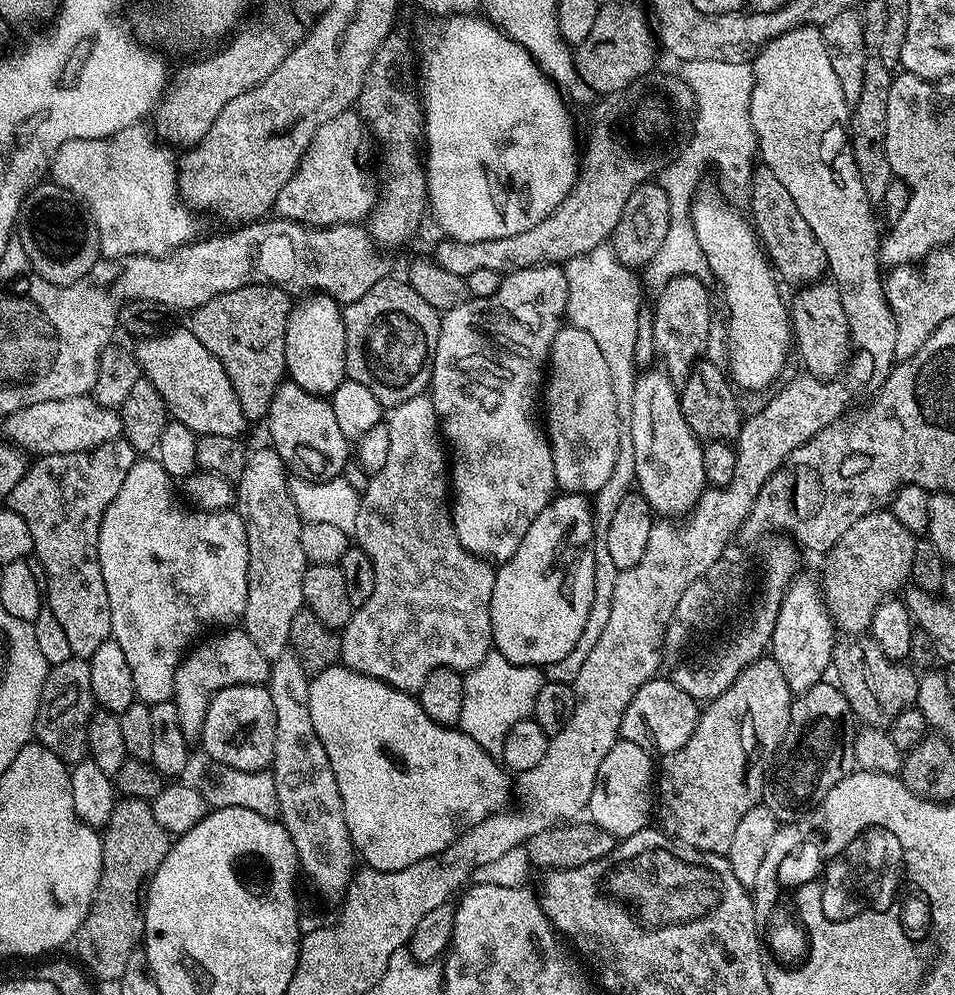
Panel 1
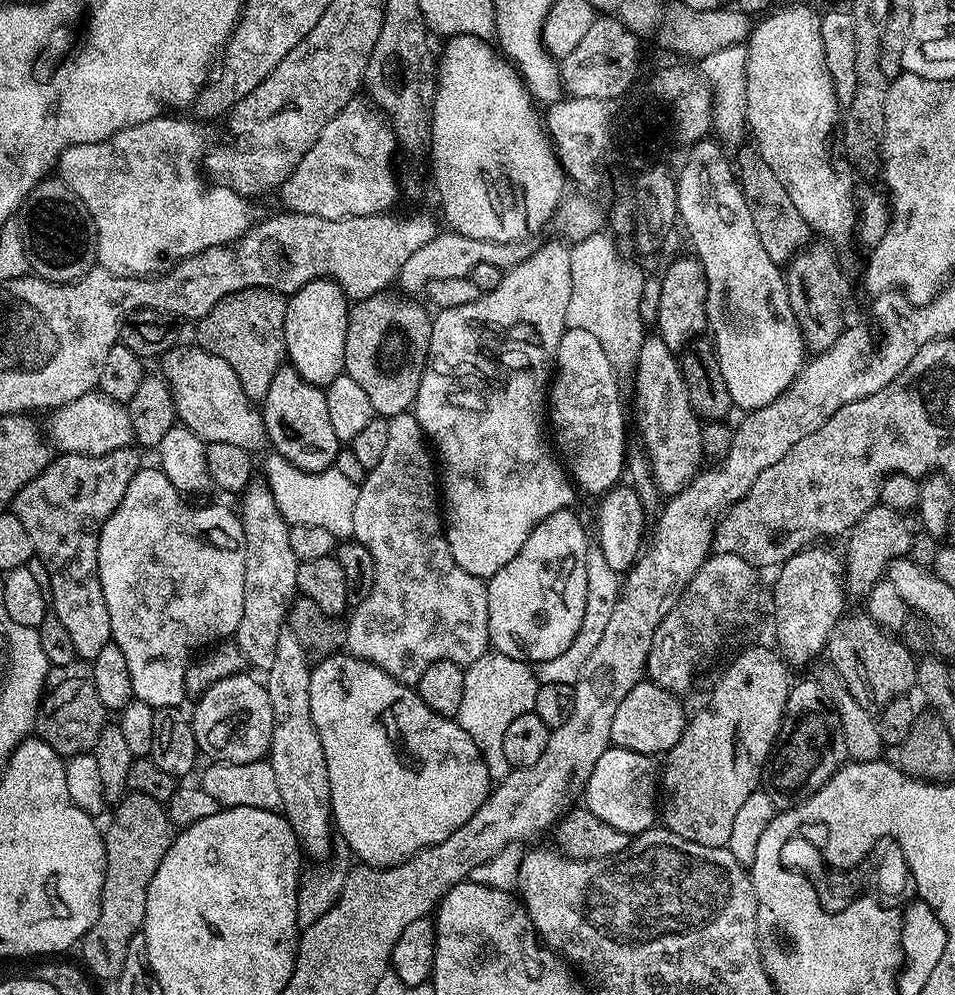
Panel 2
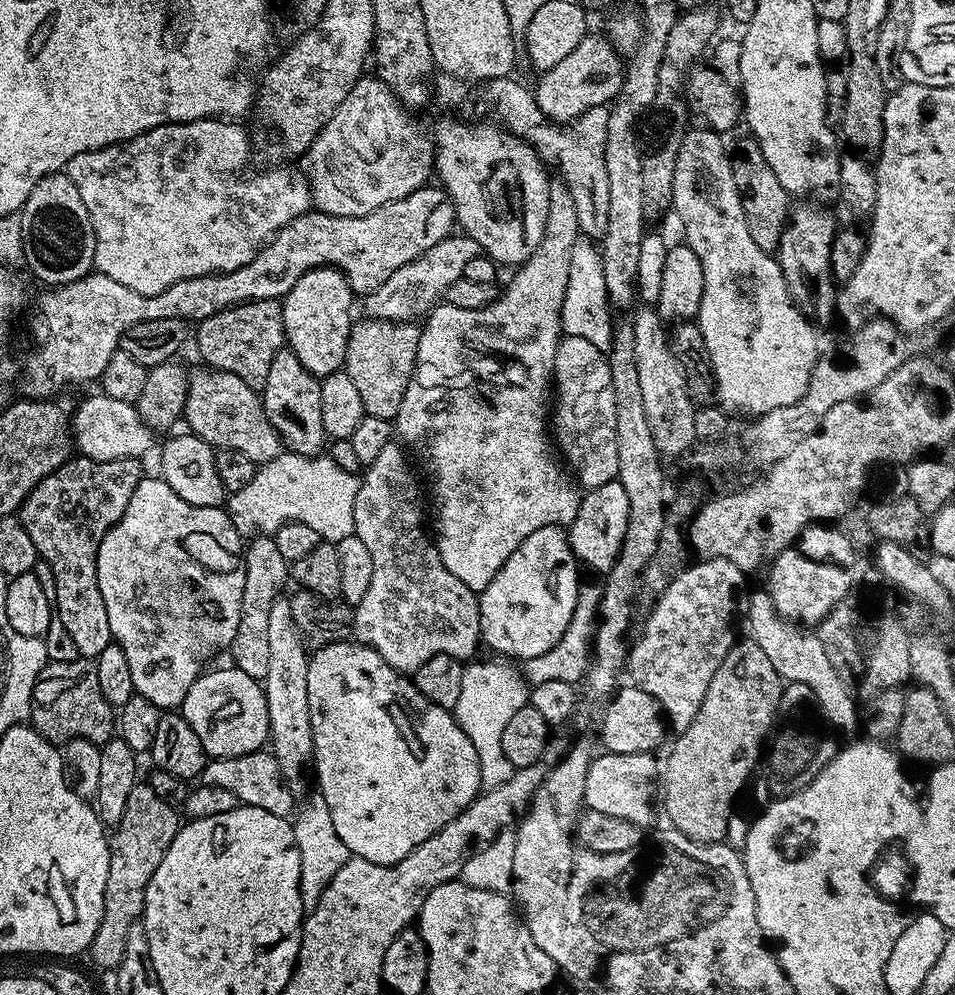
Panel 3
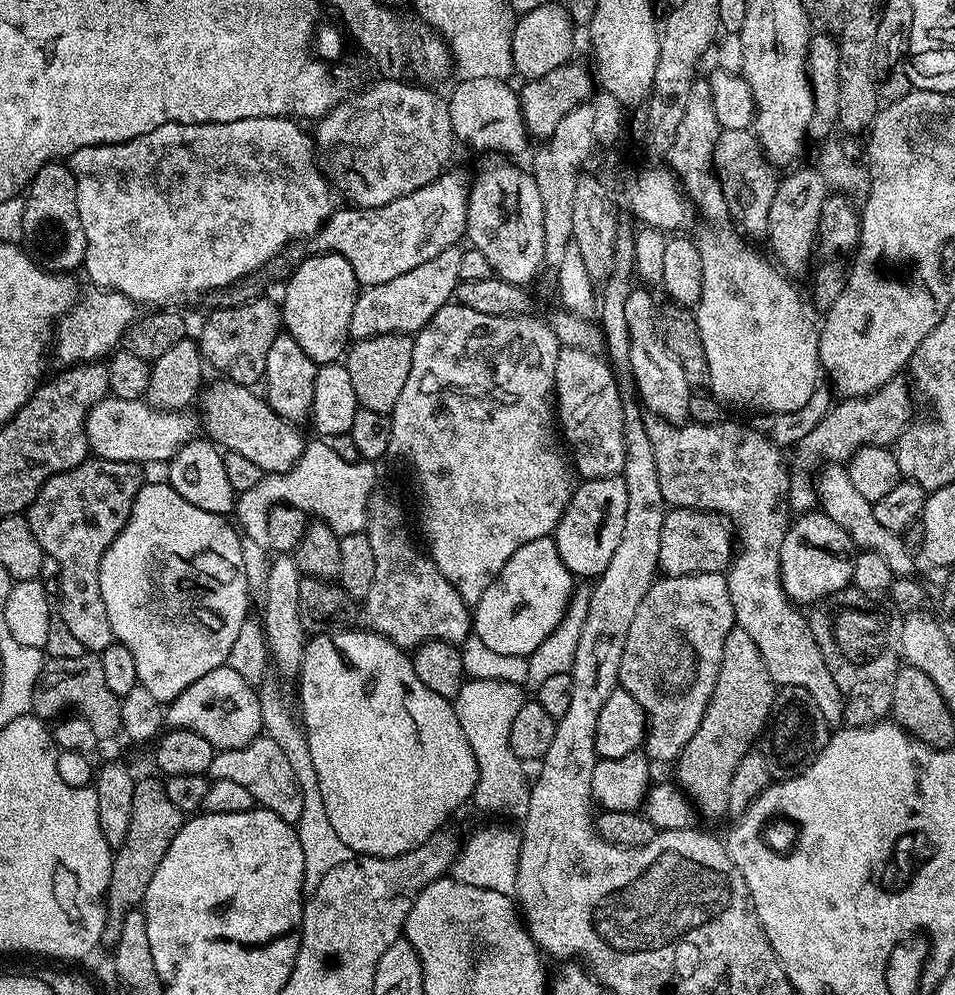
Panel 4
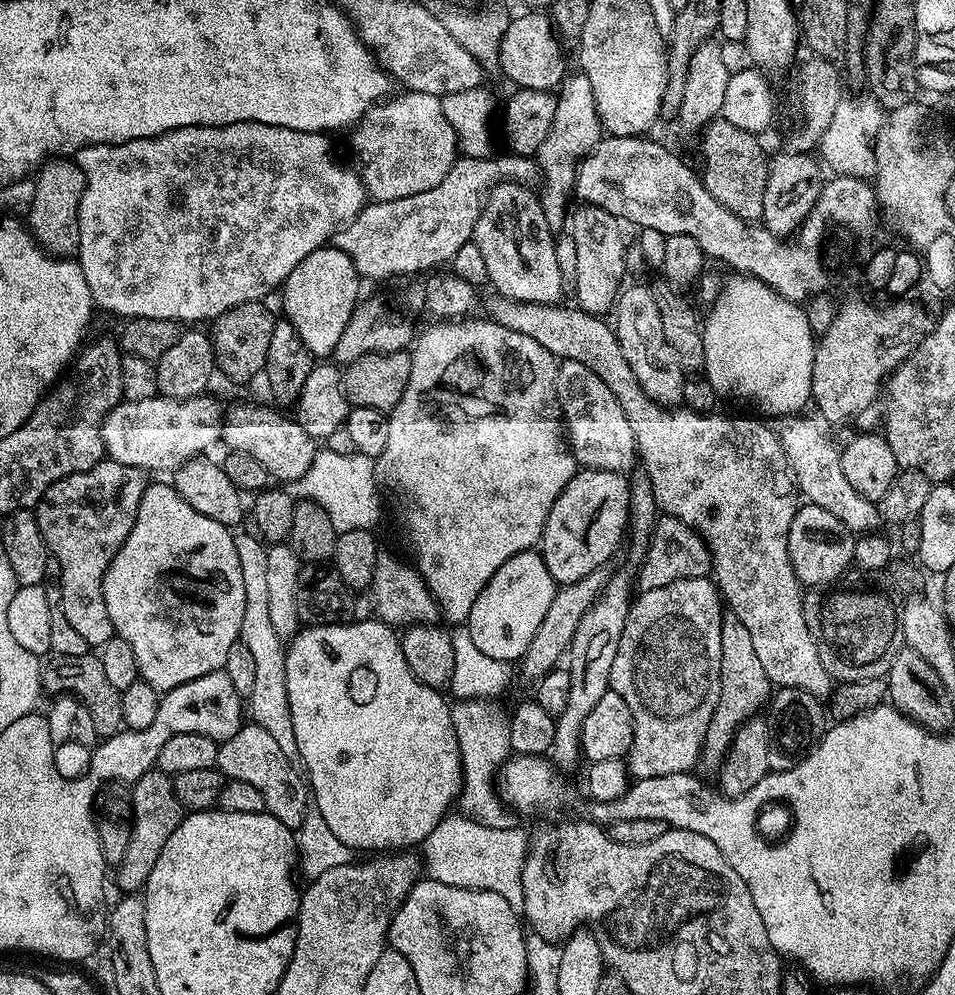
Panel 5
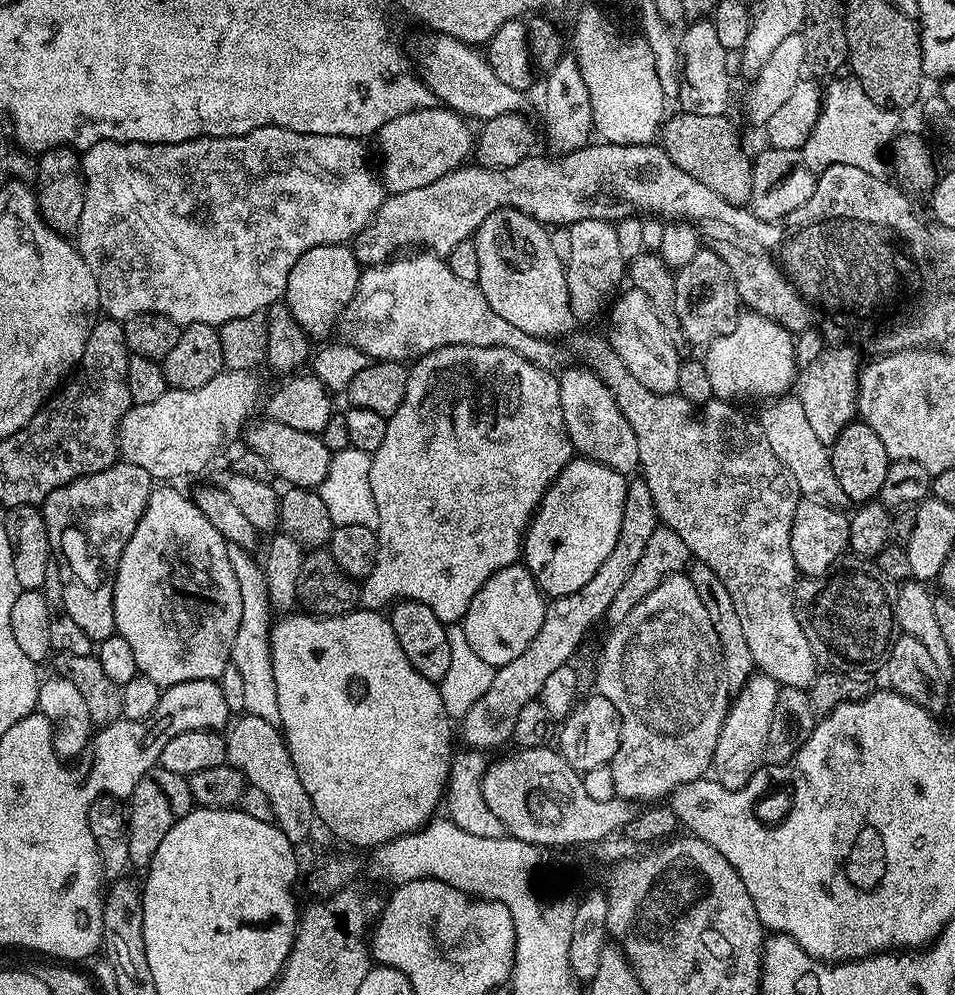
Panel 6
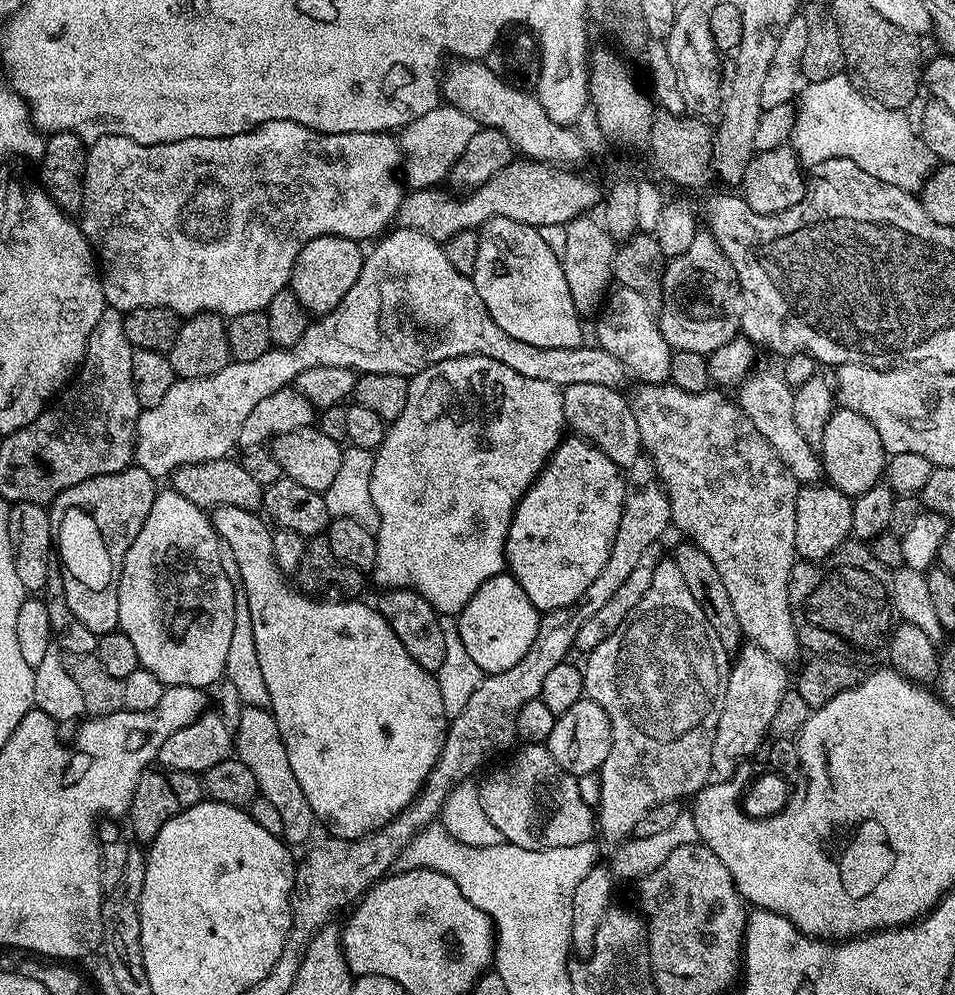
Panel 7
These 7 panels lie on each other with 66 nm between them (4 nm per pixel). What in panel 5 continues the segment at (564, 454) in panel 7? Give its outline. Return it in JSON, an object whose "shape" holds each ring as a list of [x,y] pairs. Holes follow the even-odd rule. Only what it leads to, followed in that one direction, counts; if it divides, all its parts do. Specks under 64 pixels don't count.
{"shape":[[[580,468],[566,482],[566,490],[558,496],[558,502],[550,510],[546,518],[544,533],[540,535],[538,551],[544,557],[546,570],[556,579],[557,585],[577,584],[586,574],[605,567],[608,559],[616,552],[620,539],[625,539],[630,528],[628,507],[630,506],[630,480],[625,473],[594,470],[593,468]]]}

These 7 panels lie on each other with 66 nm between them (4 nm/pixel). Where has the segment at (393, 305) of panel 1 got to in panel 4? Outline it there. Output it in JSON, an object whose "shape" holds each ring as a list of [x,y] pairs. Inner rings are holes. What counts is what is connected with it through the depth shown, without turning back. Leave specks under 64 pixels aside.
{"shape":[[[408,334],[371,336],[355,341],[347,349],[346,363],[350,370],[350,383],[354,386],[359,407],[391,413],[398,402],[398,394],[402,394],[402,386],[406,386],[406,378],[410,378],[412,342],[413,337]]]}

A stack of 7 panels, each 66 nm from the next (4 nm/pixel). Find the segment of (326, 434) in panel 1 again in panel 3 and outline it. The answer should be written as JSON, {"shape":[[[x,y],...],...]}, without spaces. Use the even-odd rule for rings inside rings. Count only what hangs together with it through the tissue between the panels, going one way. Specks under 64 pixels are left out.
{"shape":[[[287,346],[274,354],[266,386],[262,390],[262,399],[266,418],[270,418],[270,426],[274,426],[274,430],[280,435],[281,445],[289,453],[313,457],[325,451],[320,382],[321,377],[310,374],[310,370],[306,370],[306,366],[298,362],[296,355]]]}

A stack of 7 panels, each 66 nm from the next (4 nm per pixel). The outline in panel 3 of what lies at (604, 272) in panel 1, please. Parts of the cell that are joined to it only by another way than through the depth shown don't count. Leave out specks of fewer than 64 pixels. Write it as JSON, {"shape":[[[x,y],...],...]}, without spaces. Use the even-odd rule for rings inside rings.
{"shape":[[[581,236],[574,242],[570,254],[566,297],[563,298],[563,308],[560,311],[561,331],[567,336],[584,338],[591,345],[606,352],[612,346],[612,332],[615,328],[612,315],[614,314],[608,301],[599,247],[593,239]]]}

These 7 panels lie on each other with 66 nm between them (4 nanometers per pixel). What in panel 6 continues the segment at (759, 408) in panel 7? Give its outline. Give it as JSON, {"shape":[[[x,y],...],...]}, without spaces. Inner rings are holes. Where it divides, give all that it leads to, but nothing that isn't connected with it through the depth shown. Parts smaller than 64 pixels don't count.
{"shape":[[[785,394],[769,399],[761,408],[764,409],[758,413],[758,419],[762,426],[762,434],[766,434],[766,442],[770,442],[770,450],[774,450],[774,454],[778,454],[779,460],[785,464],[786,470],[794,474],[794,482],[798,482],[801,497],[833,506],[847,505],[849,498],[842,490],[842,486],[838,486],[829,445],[823,444],[818,434],[814,434],[799,398]]]}

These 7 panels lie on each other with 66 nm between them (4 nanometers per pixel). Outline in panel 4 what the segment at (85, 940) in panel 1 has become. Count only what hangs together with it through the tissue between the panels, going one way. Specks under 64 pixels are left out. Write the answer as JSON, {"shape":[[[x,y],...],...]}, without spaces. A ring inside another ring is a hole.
{"shape":[[[148,776],[137,779],[134,786],[134,806],[130,814],[130,828],[126,830],[126,842],[115,849],[112,858],[112,873],[108,883],[106,897],[106,919],[104,922],[103,943],[115,946],[118,934],[122,934],[122,922],[126,914],[139,909],[144,902],[146,886],[150,886],[150,878],[154,878],[154,870],[158,870],[158,862],[170,850],[170,842],[174,842],[174,834],[183,826],[186,816],[166,798],[163,779]]]}

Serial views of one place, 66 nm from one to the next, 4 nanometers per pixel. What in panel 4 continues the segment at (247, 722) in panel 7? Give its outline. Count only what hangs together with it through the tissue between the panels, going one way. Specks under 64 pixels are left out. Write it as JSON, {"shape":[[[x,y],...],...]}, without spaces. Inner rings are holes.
{"shape":[[[265,734],[255,736],[249,744],[238,746],[234,750],[217,751],[212,757],[207,775],[212,780],[238,782],[244,789],[250,790],[259,807],[278,814],[278,818],[290,825],[295,825],[302,813],[302,793],[293,770],[290,770],[289,759],[282,754],[278,743]]]}

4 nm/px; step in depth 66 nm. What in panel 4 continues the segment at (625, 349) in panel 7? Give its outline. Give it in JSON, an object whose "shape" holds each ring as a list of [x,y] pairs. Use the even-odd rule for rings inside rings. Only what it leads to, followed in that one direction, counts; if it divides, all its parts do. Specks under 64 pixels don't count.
{"shape":[[[644,286],[633,287],[630,298],[626,298],[626,326],[630,326],[630,366],[634,381],[634,392],[641,405],[651,415],[660,416],[672,424],[683,424],[689,419],[690,400],[694,390],[689,386],[686,378],[686,370],[674,354],[670,354],[670,346],[666,346],[666,334],[664,333],[664,314],[661,305],[656,305],[656,300],[651,296],[649,289]]]}

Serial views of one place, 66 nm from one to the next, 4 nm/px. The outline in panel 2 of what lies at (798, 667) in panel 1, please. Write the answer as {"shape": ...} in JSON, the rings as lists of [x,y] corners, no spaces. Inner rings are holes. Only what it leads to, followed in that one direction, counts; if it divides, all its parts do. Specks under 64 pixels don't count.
{"shape":[[[809,546],[802,551],[794,553],[790,559],[779,565],[775,573],[776,585],[772,588],[772,612],[776,615],[776,640],[779,651],[789,665],[806,664],[816,655],[823,653],[828,646],[828,635],[834,630],[834,626],[845,615],[844,596],[846,597],[846,584],[841,573],[845,571],[846,564],[832,548],[820,548],[824,546]]]}

